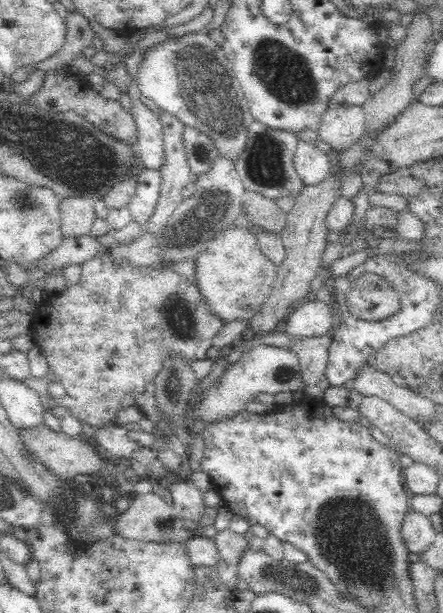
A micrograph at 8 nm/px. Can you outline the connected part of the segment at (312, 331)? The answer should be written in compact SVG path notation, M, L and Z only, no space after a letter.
M310 298L293 310L280 331L287 335L325 336L331 329L331 323L333 323L331 308L320 300Z

